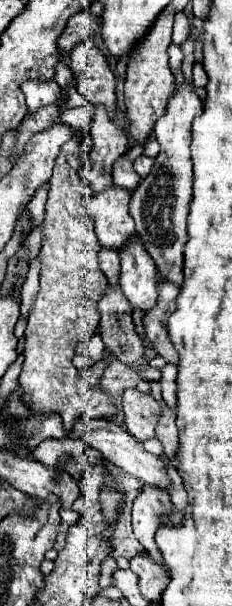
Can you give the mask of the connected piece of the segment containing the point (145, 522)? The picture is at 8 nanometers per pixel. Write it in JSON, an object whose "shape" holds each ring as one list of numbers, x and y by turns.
{"shape":[[143,486,143,492,133,502,131,510,133,532,157,564,163,564,163,556,155,542,155,532,163,526,161,518,169,516,171,512,173,512,171,496,163,494,161,490,155,490,155,486]]}

